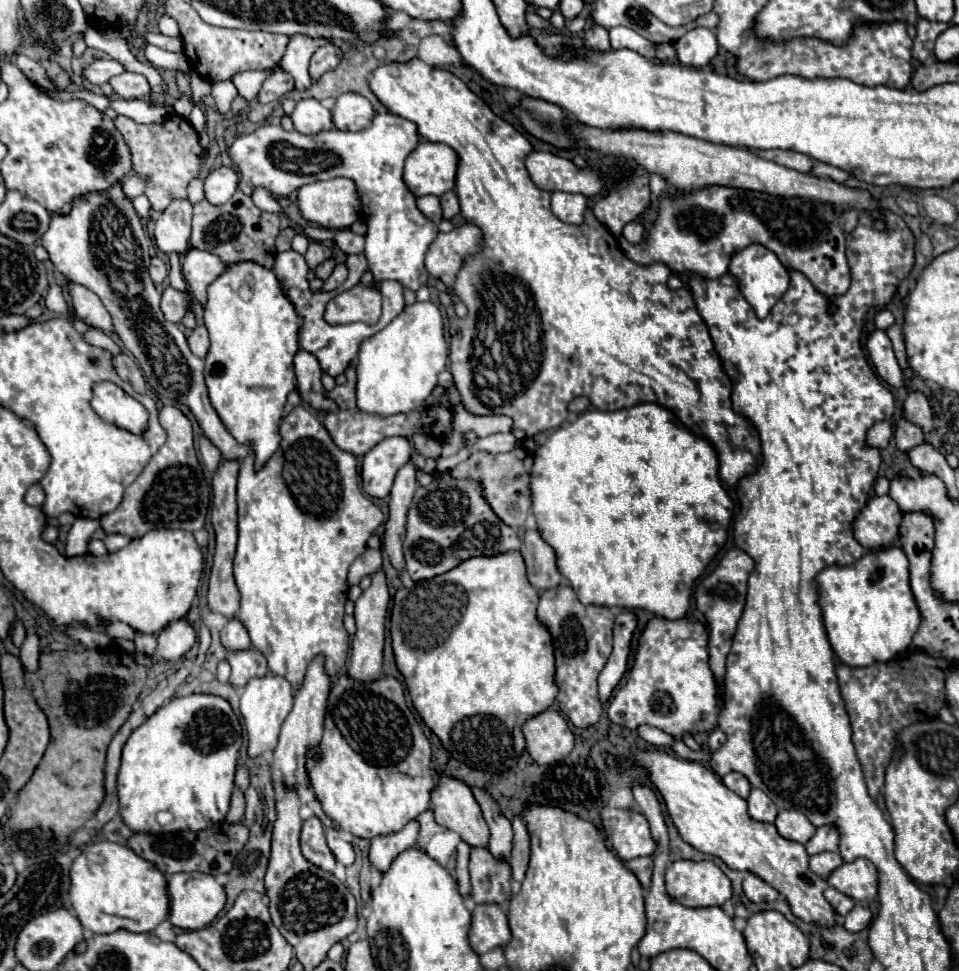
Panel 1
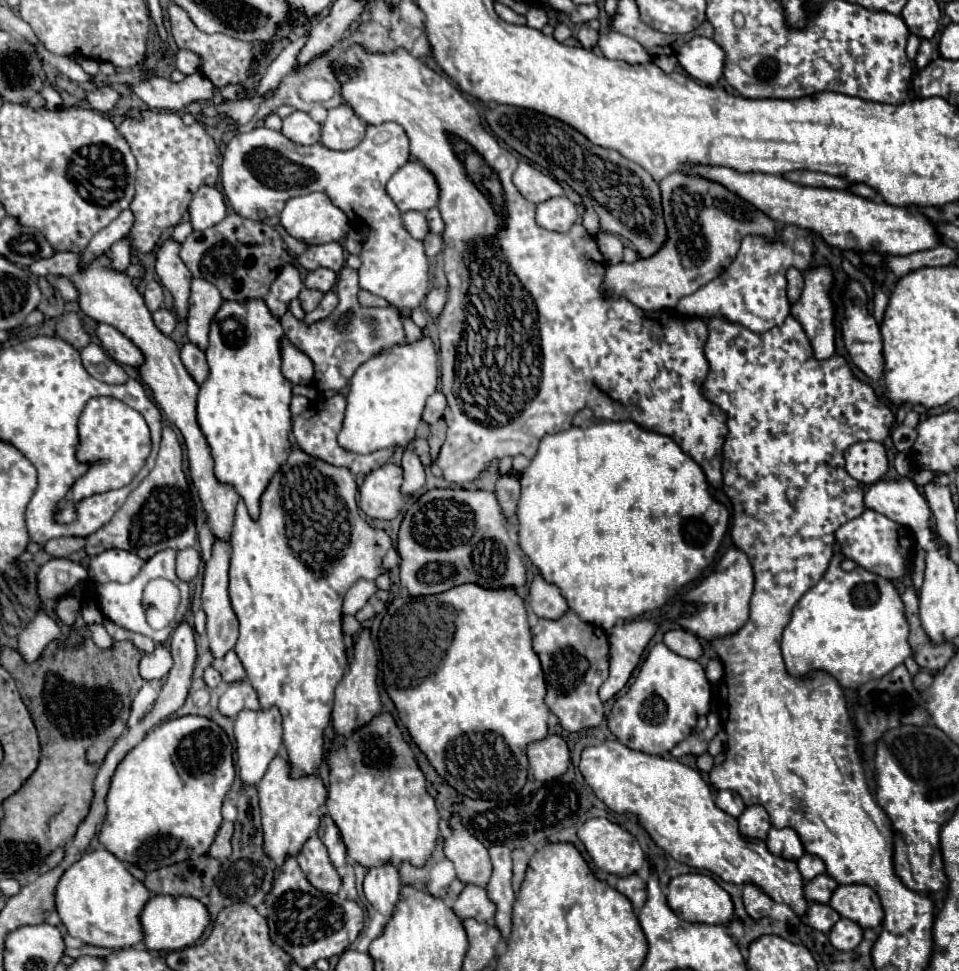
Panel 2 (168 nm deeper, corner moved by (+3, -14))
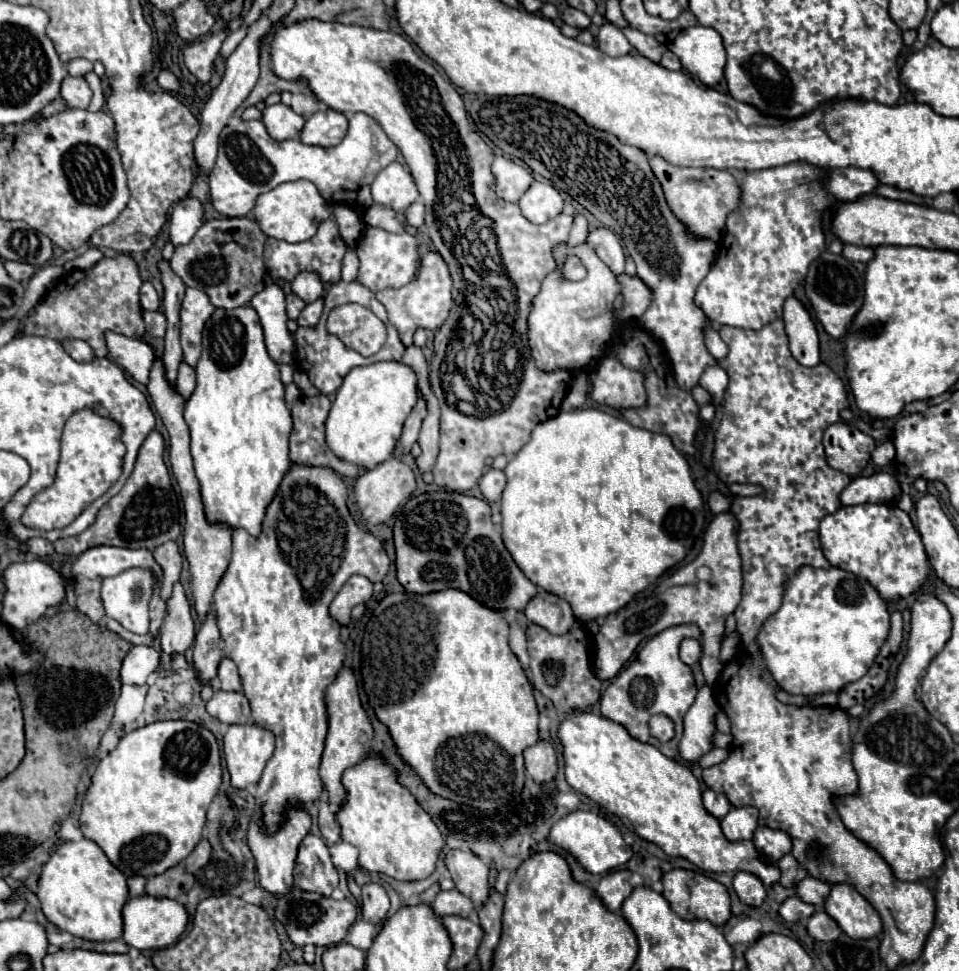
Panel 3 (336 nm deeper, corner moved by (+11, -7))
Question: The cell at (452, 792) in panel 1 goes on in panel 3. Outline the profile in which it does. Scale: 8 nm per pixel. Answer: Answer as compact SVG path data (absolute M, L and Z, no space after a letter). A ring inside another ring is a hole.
M463 849L447 851L445 865L455 881L455 887L473 901L475 909L479 909L489 893L489 867L475 853Z

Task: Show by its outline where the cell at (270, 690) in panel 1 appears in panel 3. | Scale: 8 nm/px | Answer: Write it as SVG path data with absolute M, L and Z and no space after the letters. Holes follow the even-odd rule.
M249 723L229 725L223 739L223 753L231 773L231 785L247 789L261 779L267 759L273 755L275 737L271 731Z

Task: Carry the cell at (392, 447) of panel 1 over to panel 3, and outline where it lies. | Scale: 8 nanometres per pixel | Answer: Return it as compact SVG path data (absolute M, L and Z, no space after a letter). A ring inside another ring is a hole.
M389 457L383 463L379 463L379 467L375 469L367 469L363 471L353 487L353 495L355 501L363 513L363 517L369 523L385 523L391 519L391 515L397 511L397 507L415 491L415 477L413 471L399 459Z

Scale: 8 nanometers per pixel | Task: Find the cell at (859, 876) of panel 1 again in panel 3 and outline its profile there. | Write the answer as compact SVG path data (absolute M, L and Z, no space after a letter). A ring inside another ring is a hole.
M849 883L831 887L825 911L837 921L841 931L853 939L871 939L881 933L879 913Z

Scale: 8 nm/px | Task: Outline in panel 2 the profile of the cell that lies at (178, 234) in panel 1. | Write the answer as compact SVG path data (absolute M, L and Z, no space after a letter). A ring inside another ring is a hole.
M167 238L159 250L157 250L157 262L155 270L159 276L159 282L173 294L175 300L175 316L185 322L187 310L189 310L189 292L191 292L191 272L187 266L183 266L183 260L179 258L181 246Z

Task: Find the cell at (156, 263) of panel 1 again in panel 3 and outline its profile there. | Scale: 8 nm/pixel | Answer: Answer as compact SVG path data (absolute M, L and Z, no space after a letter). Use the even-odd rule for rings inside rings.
M145 281L145 283L141 285L141 307L143 307L143 309L149 309L149 311L157 311L157 309L161 307L159 295L157 295L155 287L153 287L149 281Z

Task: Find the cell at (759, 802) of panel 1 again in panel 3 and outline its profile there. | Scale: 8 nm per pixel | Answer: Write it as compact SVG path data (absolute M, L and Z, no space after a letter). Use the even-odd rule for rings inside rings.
M731 807L731 811L721 819L723 835L729 841L753 839L753 831L759 825L759 811L755 807Z

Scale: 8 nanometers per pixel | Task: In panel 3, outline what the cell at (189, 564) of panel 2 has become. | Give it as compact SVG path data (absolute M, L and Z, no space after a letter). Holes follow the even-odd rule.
M167 541L163 543L161 547L157 547L153 551L153 557L155 561L161 565L163 569L163 585L161 585L161 599L167 601L171 597L171 591L173 591L173 585L179 581L181 577L181 567L183 567L183 557L179 553L179 547L175 541Z

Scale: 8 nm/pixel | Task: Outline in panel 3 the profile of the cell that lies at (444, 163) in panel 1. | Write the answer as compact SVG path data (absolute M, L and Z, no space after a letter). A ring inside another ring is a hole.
M397 161L387 165L371 183L373 201L395 211L405 211L411 203L417 201L419 189L415 187L413 175L409 169Z

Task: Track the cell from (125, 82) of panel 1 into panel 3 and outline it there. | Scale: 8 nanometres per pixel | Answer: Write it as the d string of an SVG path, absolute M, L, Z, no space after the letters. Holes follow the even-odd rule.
M67 75L61 83L61 97L69 103L73 109L87 109L87 103L91 101L91 89L87 87L87 81L83 77L71 77Z

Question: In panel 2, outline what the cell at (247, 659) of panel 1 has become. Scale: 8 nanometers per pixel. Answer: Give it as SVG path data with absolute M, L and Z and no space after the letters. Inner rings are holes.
M233 682L219 700L219 712L231 720L235 720L241 710L259 710L257 694L249 682Z

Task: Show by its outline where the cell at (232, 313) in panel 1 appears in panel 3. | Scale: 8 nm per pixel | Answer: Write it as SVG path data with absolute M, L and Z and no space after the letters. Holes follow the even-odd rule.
M243 305L243 307L237 307L237 309L215 309L211 319L205 323L205 329L203 329L203 353L201 353L201 359L197 363L197 387L193 391L193 395L187 399L187 405L185 405L185 421L189 425L189 431L191 431L191 457L193 457L193 465L195 465L195 475L199 479L199 485L201 485L201 497L203 497L203 505L205 505L205 511L207 511L207 519L209 521L221 521L221 523L227 523L229 527L243 527L245 531L249 531L251 535L259 535L261 531L261 521L263 521L263 515L265 515L265 507L271 503L279 483L281 483L281 477L287 473L289 465L291 465L291 459L289 459L289 433L291 433L291 411L287 409L285 405L285 399L283 399L283 383L279 379L279 365L269 357L267 349L265 349L265 339L263 339L263 327L259 323L259 315L253 307L249 305Z

